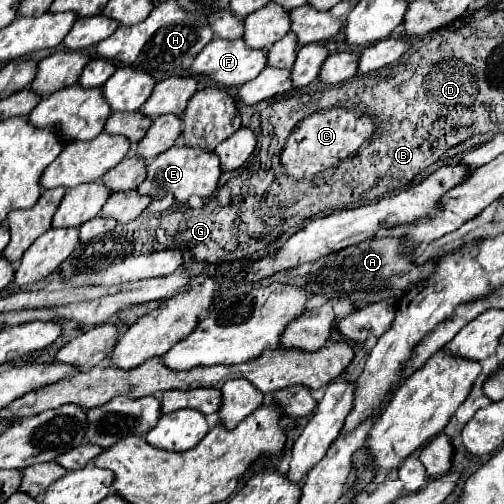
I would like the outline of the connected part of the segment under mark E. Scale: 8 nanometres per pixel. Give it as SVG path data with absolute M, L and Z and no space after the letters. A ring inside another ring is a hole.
M174 145L168 151L160 153L156 159L148 161L146 165L146 179L138 185L136 191L142 191L142 195L150 195L150 199L162 199L166 195L174 197L174 203L186 203L192 195L198 195L200 199L208 199L218 185L220 179L220 161L214 153Z

